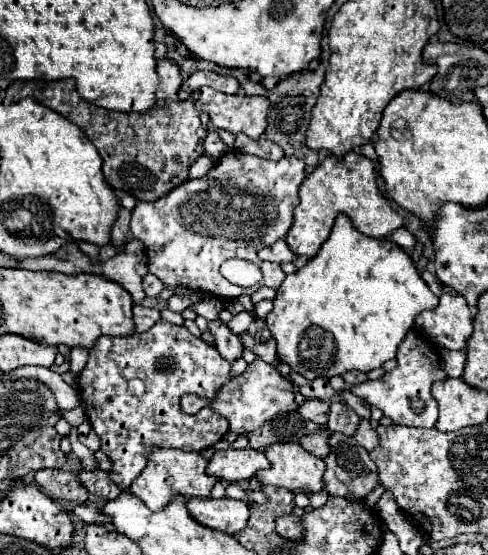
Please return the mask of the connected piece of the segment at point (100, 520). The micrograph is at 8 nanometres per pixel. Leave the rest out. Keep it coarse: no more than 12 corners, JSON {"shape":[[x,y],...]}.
{"shape":[[76,506],[76,514],[86,524],[100,524],[112,530],[110,520],[96,508]]}

